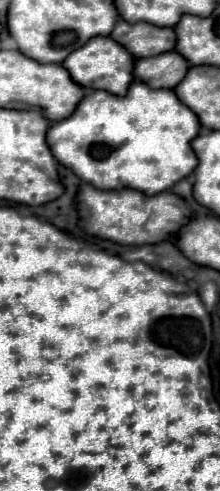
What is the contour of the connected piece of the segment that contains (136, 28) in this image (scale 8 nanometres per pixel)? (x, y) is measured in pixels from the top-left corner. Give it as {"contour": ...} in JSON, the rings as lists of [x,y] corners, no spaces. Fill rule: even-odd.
{"contour":[[[120,22],[110,34],[116,42],[122,42],[136,58],[148,58],[158,56],[162,52],[170,52],[176,46],[176,32],[174,28],[162,28],[146,22],[128,24]]]}

